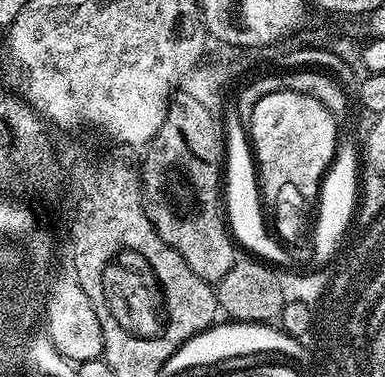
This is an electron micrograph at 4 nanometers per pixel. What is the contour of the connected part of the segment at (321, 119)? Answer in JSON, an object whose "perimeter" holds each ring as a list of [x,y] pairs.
{"perimeter":[[[276,91],[255,105],[247,117],[247,130],[272,230],[282,244],[297,243],[314,226],[321,180],[337,149],[338,120],[315,97]]]}

